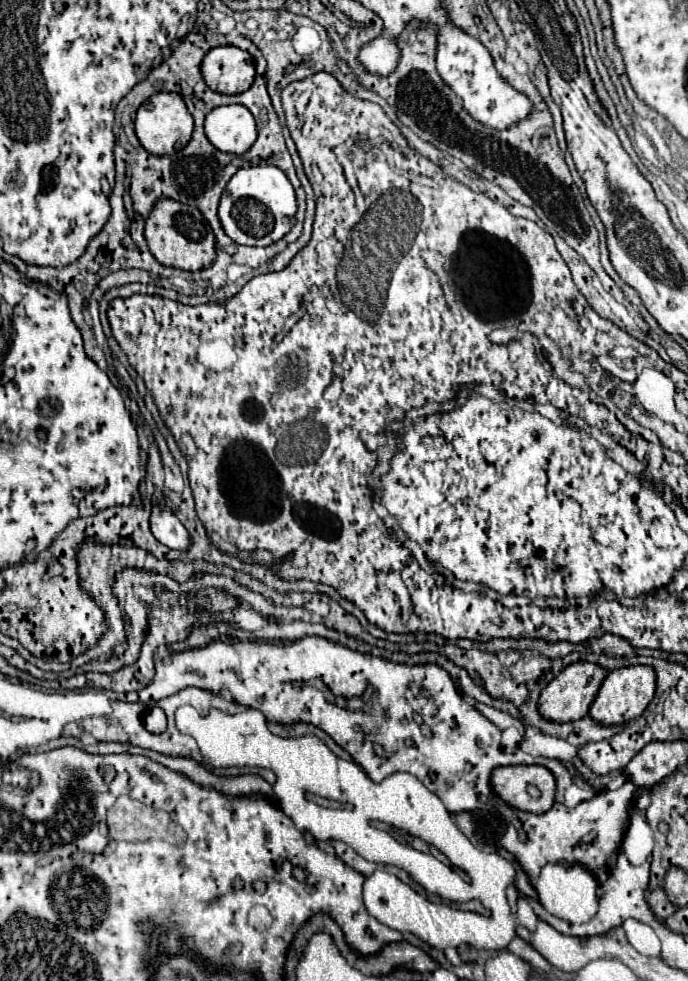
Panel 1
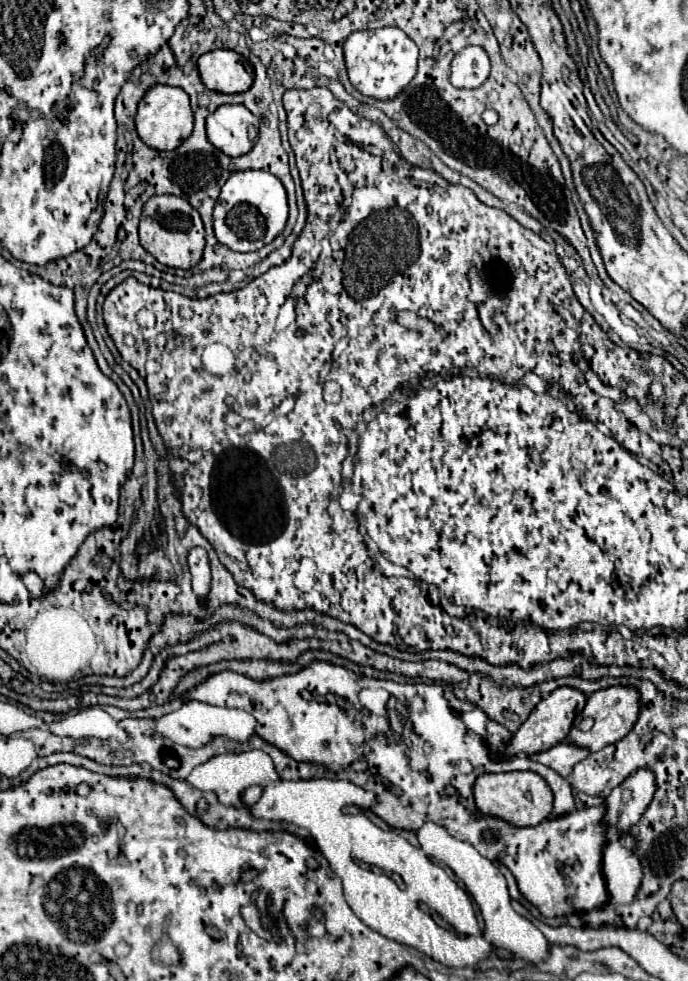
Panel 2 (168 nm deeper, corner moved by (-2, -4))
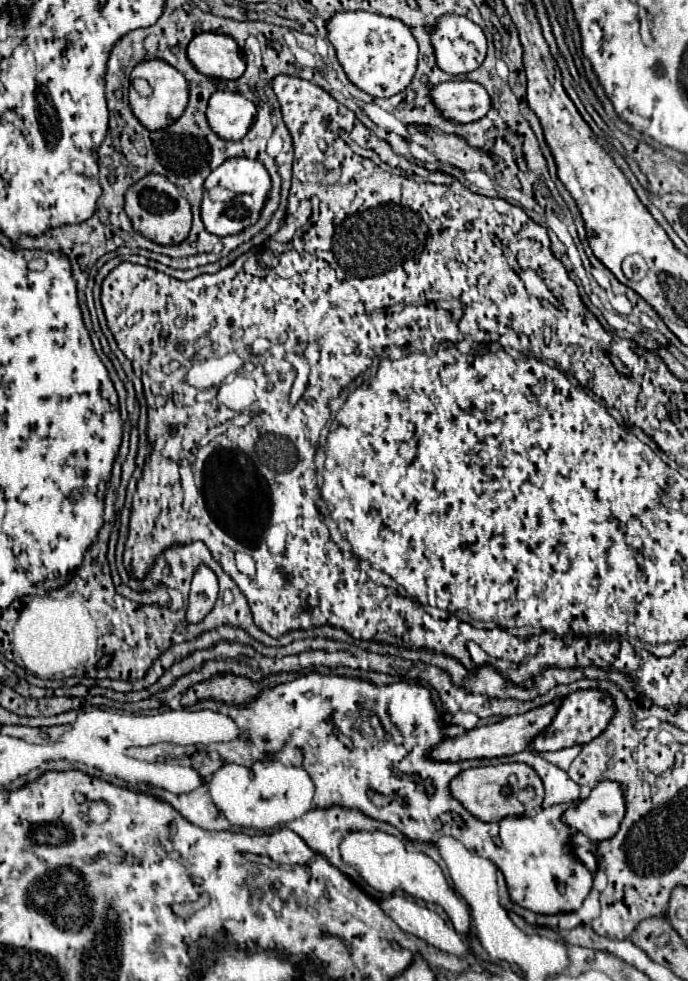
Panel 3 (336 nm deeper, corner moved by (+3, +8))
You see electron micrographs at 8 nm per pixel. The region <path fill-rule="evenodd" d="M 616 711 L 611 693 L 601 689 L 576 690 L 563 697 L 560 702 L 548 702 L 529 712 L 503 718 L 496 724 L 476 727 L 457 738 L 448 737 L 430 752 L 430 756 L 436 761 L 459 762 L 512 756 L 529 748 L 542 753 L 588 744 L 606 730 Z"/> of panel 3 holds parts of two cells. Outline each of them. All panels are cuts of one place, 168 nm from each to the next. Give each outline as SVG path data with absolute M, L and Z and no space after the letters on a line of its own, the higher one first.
M587 689L571 692L570 695L561 699L558 713L552 720L552 724L532 740L530 748L532 751L542 753L588 744L606 730L606 727L616 715L616 711L613 695L605 692L605 690Z
M558 701L548 702L543 706L532 708L529 712L503 718L496 724L476 727L474 730L467 731L463 736L448 737L430 752L430 756L436 761L459 762L461 760L493 759L518 754L529 749L532 740L552 724L552 720L558 713L558 708Z

